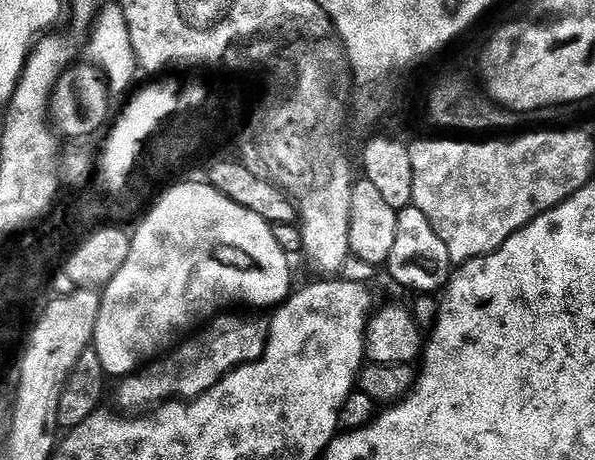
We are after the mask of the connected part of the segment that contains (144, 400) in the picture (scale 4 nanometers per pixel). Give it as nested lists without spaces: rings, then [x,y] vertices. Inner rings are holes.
[[[224,312],[213,317],[199,333],[192,336],[197,338],[189,337],[185,346],[177,345],[167,356],[125,377],[119,383],[119,409],[124,412],[144,412],[173,400],[197,398],[214,388],[214,384],[218,384],[230,371],[248,362],[258,361],[268,343],[269,323],[265,319],[263,322],[260,318],[247,318],[244,314],[232,313],[236,312]]]

